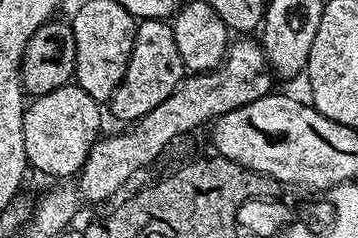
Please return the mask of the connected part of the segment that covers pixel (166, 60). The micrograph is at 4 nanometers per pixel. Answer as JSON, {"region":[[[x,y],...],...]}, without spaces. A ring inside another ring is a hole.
{"region":[[[142,19],[137,24],[135,45],[131,49],[131,57],[127,61],[127,73],[123,77],[119,89],[115,89],[113,96],[108,99],[107,111],[109,107],[110,113],[115,118],[122,119],[122,124],[132,125],[147,113],[151,113],[151,109],[155,109],[155,105],[163,105],[163,101],[167,101],[167,97],[171,97],[175,93],[175,89],[181,84],[186,74],[183,57],[179,57],[179,45],[175,41],[172,22],[164,19]]]}

